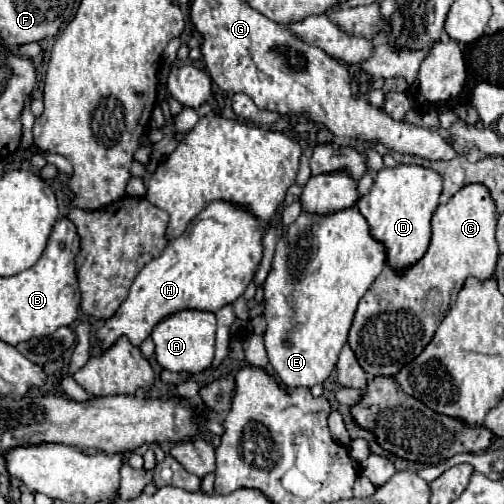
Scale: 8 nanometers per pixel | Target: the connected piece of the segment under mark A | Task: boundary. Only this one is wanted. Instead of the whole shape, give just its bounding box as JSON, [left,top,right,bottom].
[152,311,216,375]

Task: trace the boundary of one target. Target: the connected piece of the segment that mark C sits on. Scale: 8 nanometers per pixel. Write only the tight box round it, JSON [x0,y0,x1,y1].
[348,183,498,375]

